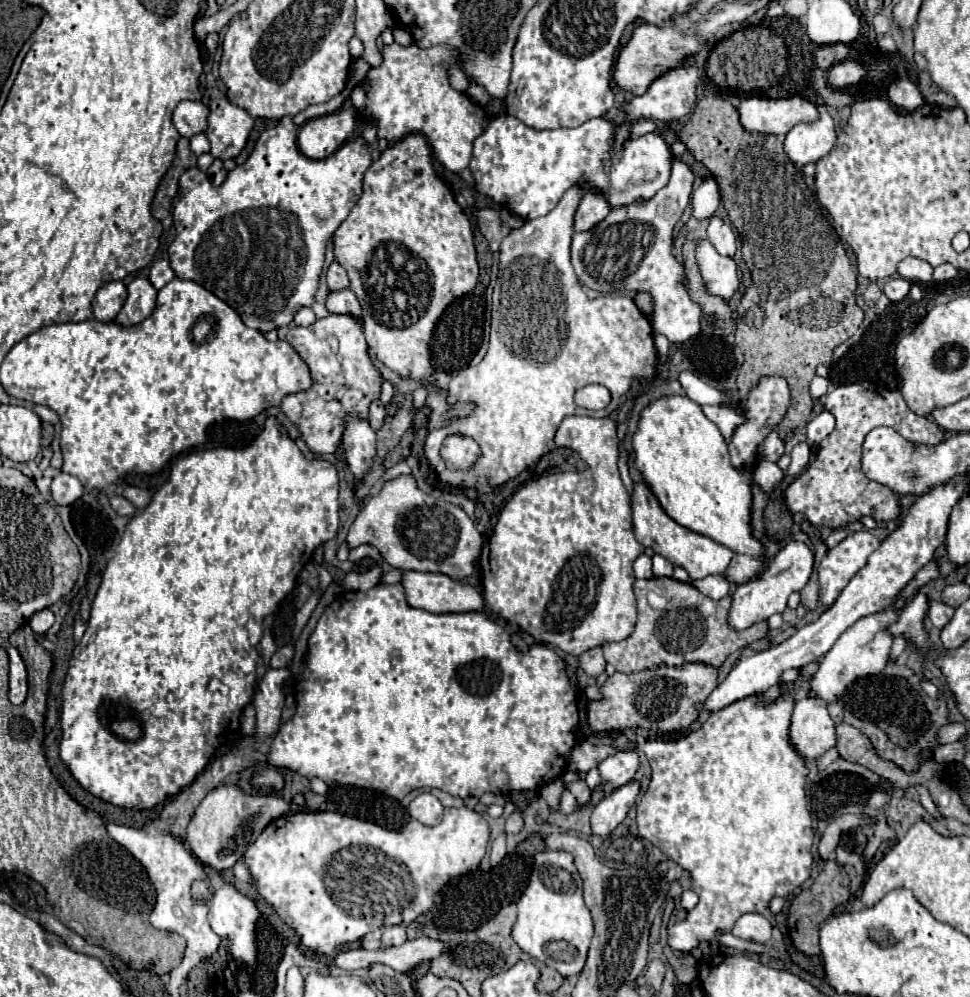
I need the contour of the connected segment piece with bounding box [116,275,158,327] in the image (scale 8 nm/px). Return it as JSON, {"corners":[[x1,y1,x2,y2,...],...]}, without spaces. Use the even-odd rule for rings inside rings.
{"corners":[[146,275,136,277,130,285,128,285,128,299,122,307,122,311,116,317,116,323,120,325,136,325,140,321,144,321,156,305,156,289,154,285,148,281]]}

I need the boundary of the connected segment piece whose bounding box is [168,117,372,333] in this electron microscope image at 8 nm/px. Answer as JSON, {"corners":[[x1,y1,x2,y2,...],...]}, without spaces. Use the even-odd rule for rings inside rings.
{"corners":[[284,117,276,127,266,129,260,135,246,163,230,171,226,181,218,187,212,185,198,167,188,169,180,177,182,195,172,211,178,233,168,255,176,275,212,291,238,311,248,327,258,329,260,333,288,325,300,307,312,305,324,267,324,249,360,197,362,175,372,163,372,149,364,145,362,137,350,139,326,159,308,159,302,155,296,137,298,127,292,117]]}

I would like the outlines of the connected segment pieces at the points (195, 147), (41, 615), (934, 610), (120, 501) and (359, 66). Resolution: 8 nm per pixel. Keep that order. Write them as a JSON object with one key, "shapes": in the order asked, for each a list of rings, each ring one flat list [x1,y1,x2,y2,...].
{"shapes":[[[204,133,194,135,194,137,190,139,190,149,192,149,192,153,194,153,196,157,202,155,202,153,208,153,208,151,210,151,210,143,208,143,206,135,204,135]],[[42,609,30,617,30,627,38,635,46,633,52,627,52,623,54,623,54,613,50,609]],[[930,601,930,609,928,609,928,617,932,621,932,625,936,629,942,629,954,615,954,607,948,607,940,601]],[[112,497,112,499,110,499,110,505,112,505,112,509,114,509,118,515,128,515,128,517,132,517,132,515,136,513,134,505,132,505,128,499,124,499,124,497]],[[354,59,350,65,350,83,358,85,364,81,364,75,368,73,368,63,364,63,364,59]]]}

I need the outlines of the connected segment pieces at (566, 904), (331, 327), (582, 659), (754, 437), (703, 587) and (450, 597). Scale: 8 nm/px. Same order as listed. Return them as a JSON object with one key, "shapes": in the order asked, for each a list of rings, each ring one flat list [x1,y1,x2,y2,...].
{"shapes":[[[564,851,538,853,534,857,530,883,518,901,518,919,512,929,512,939,530,957,556,969,562,977,572,977,584,969,592,935,594,925,582,899,582,879,572,863,572,855]],[[328,315,324,319,316,319,308,327,292,327,286,335,286,341,300,353,300,357,310,367,314,385,304,393,284,397,280,409,290,419,290,423,294,423,298,427,300,437,304,439,304,443,308,445,308,449,312,453,332,454,336,451,336,447,342,439,342,433,344,433,344,417,352,415,358,419,366,419,370,403,380,397,380,387,384,383,384,377,368,355,368,345,364,339,362,323,354,315]],[[594,647,586,653,582,653,578,657,578,663,580,663,580,669,588,675,588,677,598,677,604,673,604,667,606,667,606,661,604,661,604,655,602,655,602,649,600,647]],[[764,377,764,379,760,379,758,387,754,387,750,391,748,399,746,399,746,411,742,407,744,405,738,403,734,409,738,413,744,413,748,421,734,431,734,437,732,437,732,443,728,445,728,449,730,449,732,465,752,467,756,463,756,457,758,457,758,445,770,433,770,427,774,427,782,421,782,417,786,415,786,409,790,407,790,389,788,389,786,379,782,379,782,377]],[[708,575,704,579,698,579,694,587,704,595,708,595,710,599,722,599,730,593,730,583,720,575]],[[406,571,402,585,408,603,430,613,484,611,484,599,472,585,444,573]]]}

